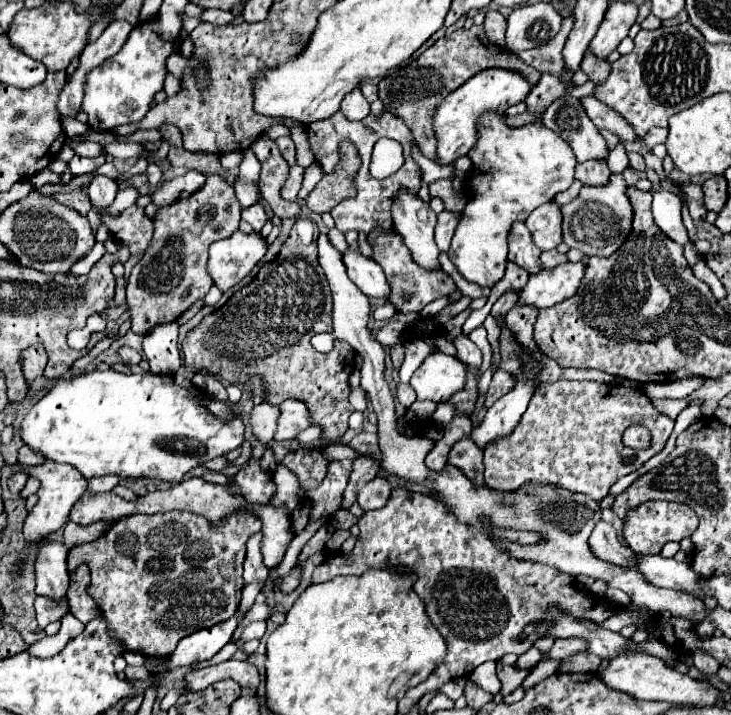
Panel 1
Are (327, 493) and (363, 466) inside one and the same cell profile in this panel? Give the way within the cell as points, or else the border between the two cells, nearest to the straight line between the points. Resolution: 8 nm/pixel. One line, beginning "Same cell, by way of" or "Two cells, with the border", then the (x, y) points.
Two cells, with the border (341, 508), (342, 496), (345, 492), (345, 489), (347, 488), (347, 485), (349, 484), (349, 477), (352, 473), (352, 462)

